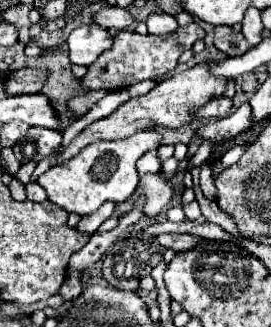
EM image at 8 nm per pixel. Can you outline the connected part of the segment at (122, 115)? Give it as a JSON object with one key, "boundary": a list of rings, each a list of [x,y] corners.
{"boundary":[[[199,63],[193,69],[185,69],[169,79],[159,81],[147,95],[137,97],[137,99],[129,99],[123,105],[119,105],[119,109],[115,109],[111,115],[91,123],[89,127],[85,127],[67,147],[63,153],[57,155],[57,159],[53,161],[53,165],[65,163],[71,157],[75,157],[83,147],[87,147],[93,141],[113,141],[113,139],[123,139],[129,137],[141,129],[151,129],[151,127],[181,127],[181,125],[189,125],[191,121],[195,121],[195,117],[191,115],[191,109],[197,109],[201,105],[205,105],[209,99],[221,95],[225,91],[225,79],[215,77],[207,71],[207,63]]]}

